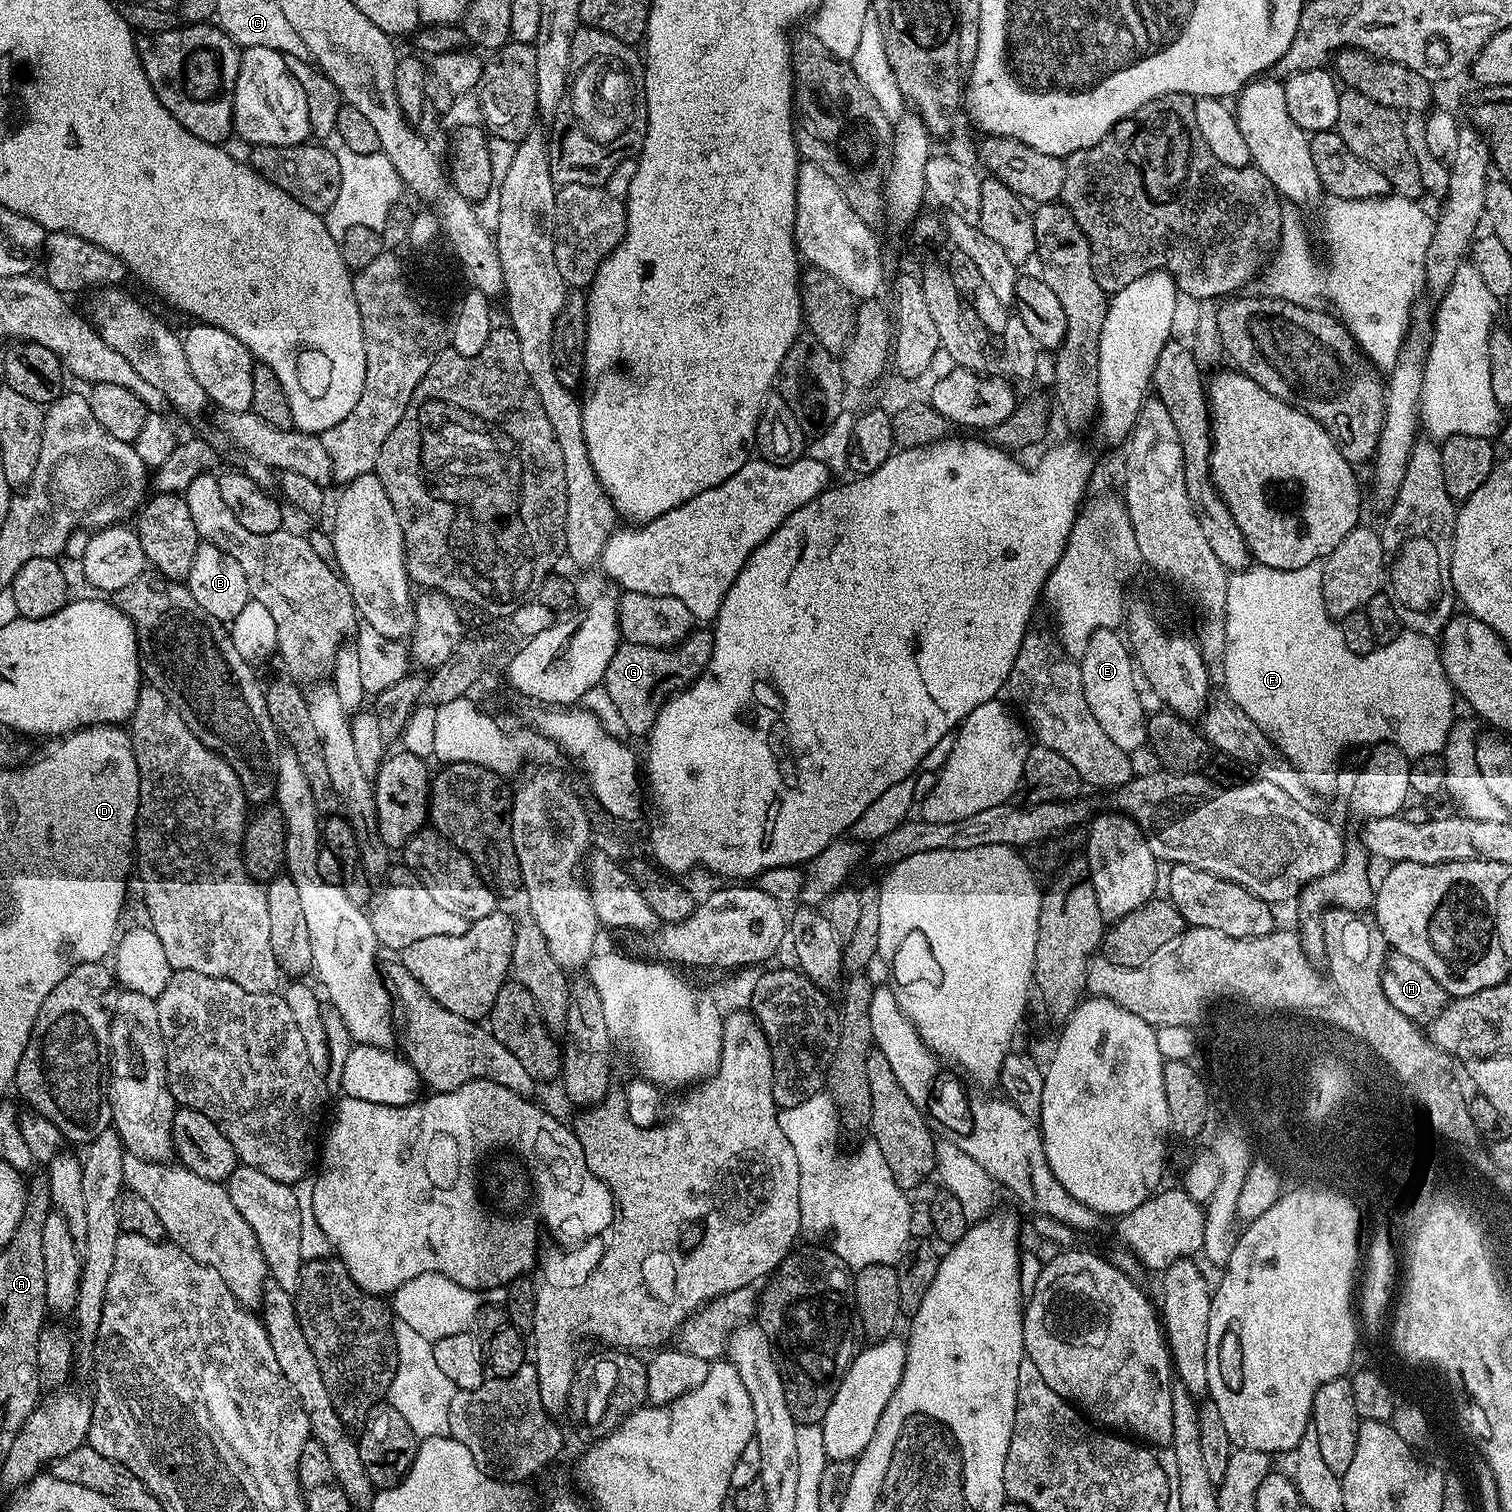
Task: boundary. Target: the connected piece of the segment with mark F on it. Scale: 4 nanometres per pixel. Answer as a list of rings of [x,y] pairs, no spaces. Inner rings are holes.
[[[1320,564],[1298,570],[1248,566],[1233,571],[1228,577],[1224,629],[1226,650],[1222,667],[1227,699],[1233,700],[1276,743],[1312,792],[1324,797],[1335,790],[1340,751],[1351,744],[1392,744],[1409,758],[1443,751],[1445,738],[1454,723],[1456,696],[1446,678],[1435,641],[1403,629],[1398,638],[1370,654],[1354,655],[1346,642],[1342,642],[1339,623],[1328,613],[1322,594]]]

